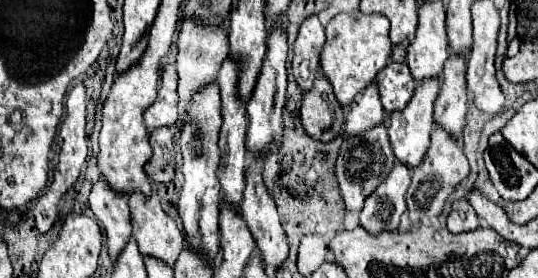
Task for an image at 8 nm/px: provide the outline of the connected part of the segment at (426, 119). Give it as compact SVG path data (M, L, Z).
M426 80L418 84L412 100L408 102L408 108L404 112L392 112L390 114L390 126L388 126L388 136L390 144L394 150L394 156L398 158L400 164L408 164L408 168L416 168L420 160L424 160L428 144L430 144L430 132L434 128L434 118L432 118L432 104L438 96L438 80Z

